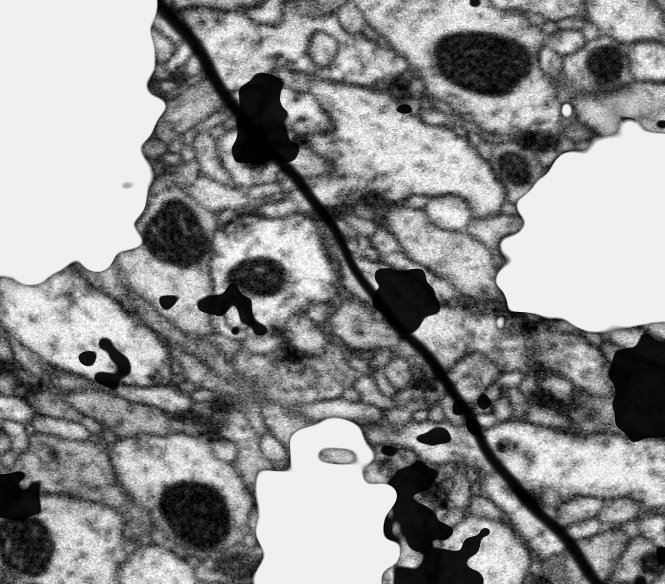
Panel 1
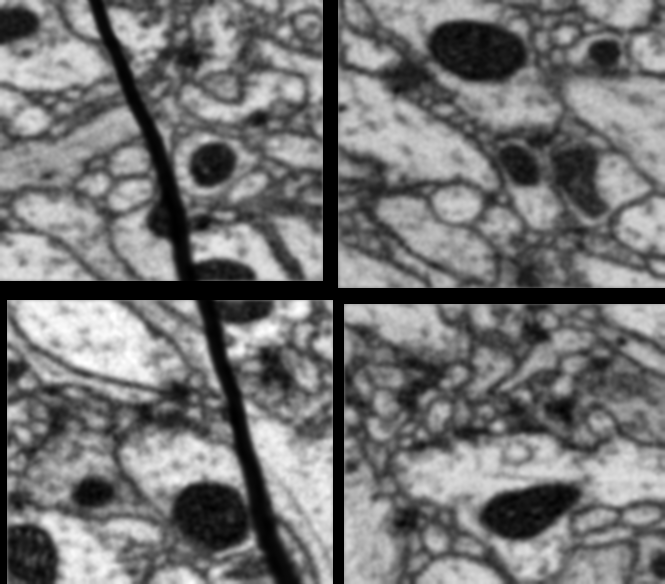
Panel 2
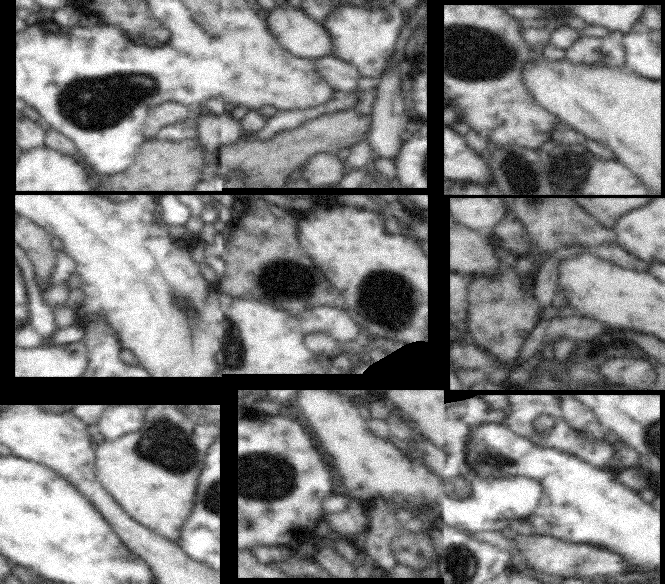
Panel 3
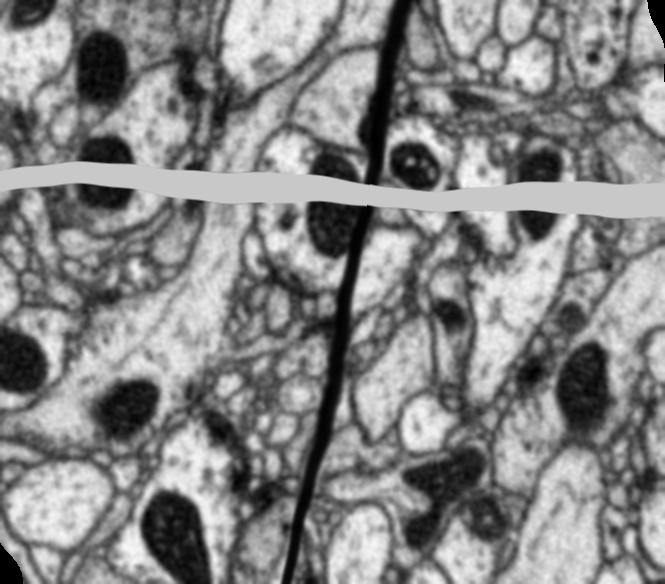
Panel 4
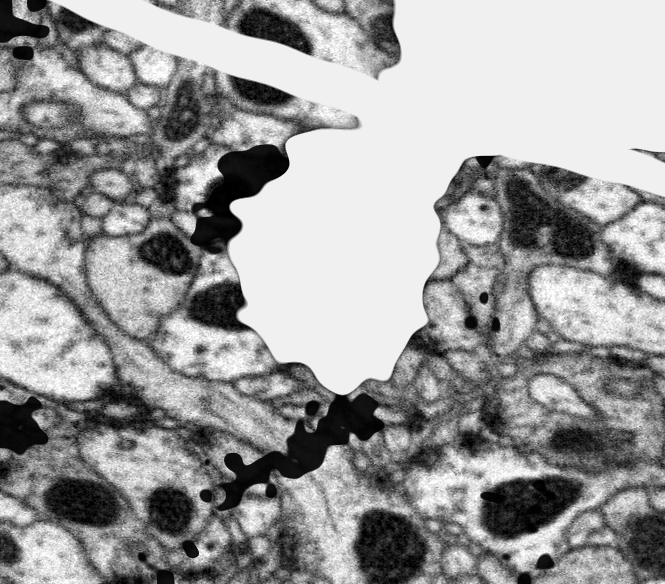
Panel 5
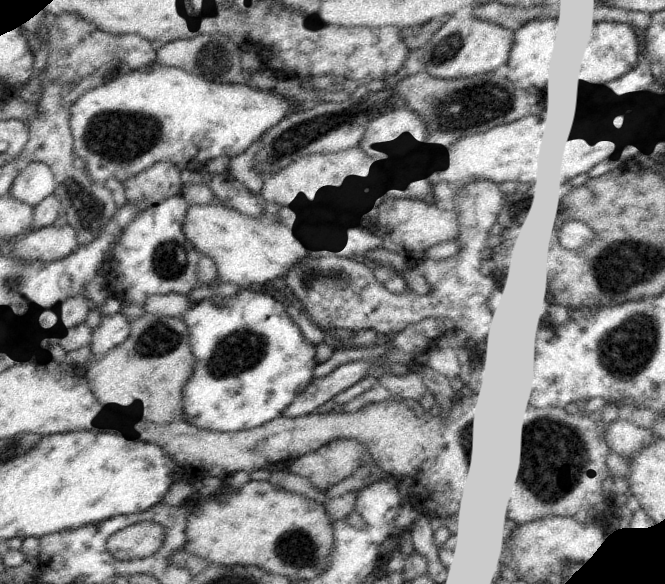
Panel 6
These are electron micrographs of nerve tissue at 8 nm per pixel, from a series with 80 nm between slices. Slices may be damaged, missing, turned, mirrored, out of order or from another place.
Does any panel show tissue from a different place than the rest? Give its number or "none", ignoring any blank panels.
none

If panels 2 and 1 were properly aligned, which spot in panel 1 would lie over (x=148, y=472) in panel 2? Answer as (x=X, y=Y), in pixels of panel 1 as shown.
(x=133, y=466)

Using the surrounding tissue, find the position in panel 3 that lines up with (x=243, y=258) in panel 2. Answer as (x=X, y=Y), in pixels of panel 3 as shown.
(x=289, y=449)

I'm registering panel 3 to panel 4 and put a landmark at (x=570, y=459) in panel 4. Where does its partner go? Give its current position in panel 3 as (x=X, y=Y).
(x=522, y=76)

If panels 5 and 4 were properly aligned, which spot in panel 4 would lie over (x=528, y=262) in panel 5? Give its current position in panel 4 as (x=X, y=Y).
(x=387, y=491)

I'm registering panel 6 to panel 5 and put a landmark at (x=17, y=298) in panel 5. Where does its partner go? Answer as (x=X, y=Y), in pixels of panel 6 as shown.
(x=53, y=453)

